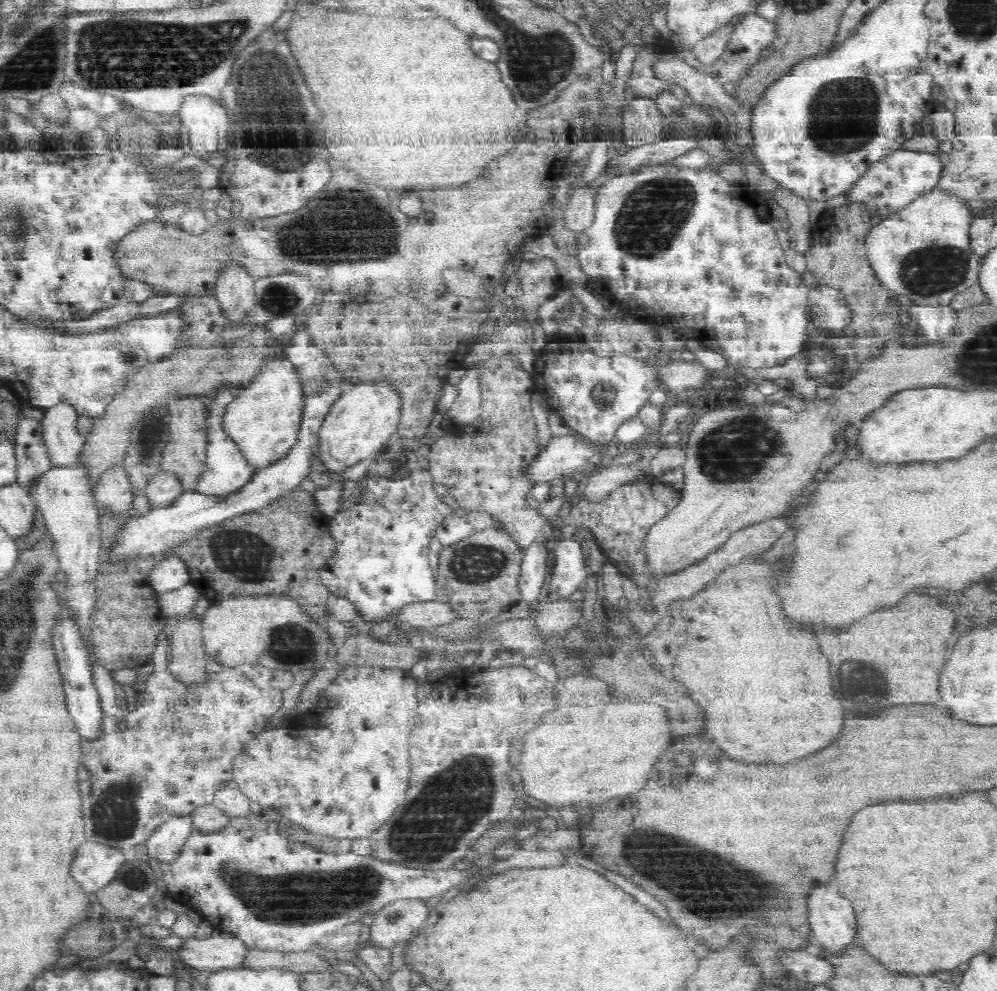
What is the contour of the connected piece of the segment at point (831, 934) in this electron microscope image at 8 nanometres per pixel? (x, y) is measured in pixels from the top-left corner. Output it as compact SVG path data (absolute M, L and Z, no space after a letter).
M818 884L806 892L810 928L821 946L840 950L856 936L856 920L850 900L830 884Z

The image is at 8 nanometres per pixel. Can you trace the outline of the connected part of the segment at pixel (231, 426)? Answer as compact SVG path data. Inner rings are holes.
M281 355L270 360L248 386L234 391L235 398L224 406L221 428L232 440L254 473L270 468L288 456L299 439L300 384L292 365Z

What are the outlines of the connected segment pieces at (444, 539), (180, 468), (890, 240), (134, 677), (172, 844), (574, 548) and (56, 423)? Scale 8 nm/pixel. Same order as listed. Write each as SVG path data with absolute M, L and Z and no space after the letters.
M458 506L458 509L452 509L449 514L444 516L444 520L438 524L435 532L435 536L439 538L443 546L454 544L454 542L458 542L458 540L474 534L474 530L484 530L484 528L498 528L499 530L499 528L506 527L504 522L496 520L494 516L492 516L492 520L494 520L492 524L488 524L488 526L474 526L466 518L466 514L470 514L470 512L484 512L484 510L480 510L480 508L478 510L462 510Z
M186 394L168 403L170 440L163 450L160 469L175 472L186 492L192 491L192 486L200 478L207 457L209 398L207 394Z
M933 187L919 198L886 215L880 224L870 226L865 239L865 253L869 263L884 286L900 294L906 294L914 304L934 306L950 304L950 300L962 290L976 283L979 278L981 262L971 249L971 228L978 213L970 205L970 199L956 195L942 187Z
M163 554L144 561L121 564L116 568L102 569L102 574L98 572L95 577L95 606L90 616L92 624L87 630L87 638L95 664L108 671L122 687L127 708L136 708L142 700L146 700L147 688L144 686L148 676L154 672L152 655L157 646L157 637L164 622L168 621L161 616L161 607L158 607L155 597L157 593L146 582L146 574L160 558L163 558Z
M170 814L146 838L143 844L145 853L159 860L172 859L180 851L192 828L193 820L191 815Z
M575 537L560 539L553 549L555 567L551 572L551 593L558 594L562 599L576 589L588 576L586 560Z
M68 404L44 410L41 424L46 458L52 468L74 465L86 444L76 429L79 414Z

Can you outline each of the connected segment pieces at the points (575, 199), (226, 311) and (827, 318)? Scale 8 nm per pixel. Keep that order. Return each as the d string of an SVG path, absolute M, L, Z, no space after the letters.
M589 183L576 186L571 191L571 198L560 213L568 228L576 232L584 231L593 222L596 194L597 188L592 190Z
M225 267L216 283L214 296L226 322L242 322L253 315L257 299L254 278L240 267Z
M812 288L808 294L808 313L812 312L815 326L836 326L835 334L841 334L844 328L850 322L852 312L849 310L843 294L834 288Z

